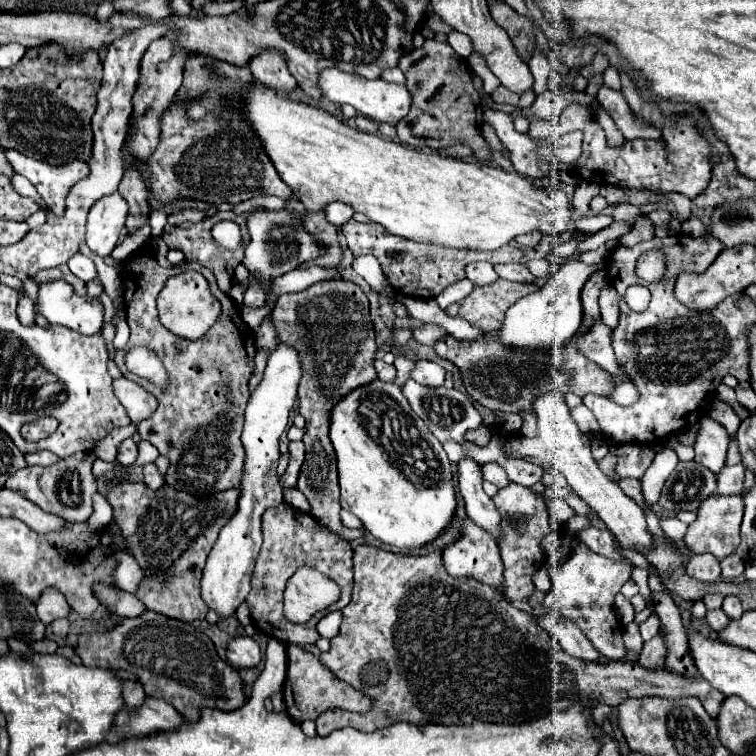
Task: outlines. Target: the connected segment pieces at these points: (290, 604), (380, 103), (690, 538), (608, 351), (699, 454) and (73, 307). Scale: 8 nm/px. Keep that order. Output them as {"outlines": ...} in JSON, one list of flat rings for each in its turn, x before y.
{"outlines":[[[301,567,287,581,285,617,289,617,289,621,305,623,317,611,323,611,329,605,337,603,339,597,341,597,341,589,335,581,331,581,327,575,319,573,317,569]],[[325,69,319,75,319,87,323,91,323,97,333,101,333,103,347,103,351,107,357,109,357,113,361,113,363,117,377,121,377,123,389,123,389,125,397,125,411,109,411,93,407,91,405,85,401,83,389,83,385,79,365,79,361,75,353,75,353,73,343,73,339,69]],[[711,495,703,501,703,505,697,509,697,519,689,525,687,535,683,537,687,549,693,555,699,553,711,553,715,555,719,561,731,553,735,553,737,545,739,545,739,527,741,527,741,517,743,517,743,501,741,495]],[[601,319,595,323,595,327,589,333,585,333,585,337,579,339,579,349,591,361,599,363,607,373,621,377,621,381,631,381,631,377,617,365,617,359,611,347,611,329,603,325]],[[711,417,701,419,701,431,695,441,695,463,707,467,715,475,725,467,727,447,729,447,729,433,723,425,713,421]],[[65,281,41,283,37,309,49,323,69,327,83,335,95,335,103,325,103,303,99,297,77,297]]]}

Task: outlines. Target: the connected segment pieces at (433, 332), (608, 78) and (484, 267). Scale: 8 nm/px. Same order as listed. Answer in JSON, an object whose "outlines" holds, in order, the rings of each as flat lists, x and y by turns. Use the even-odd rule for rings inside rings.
{"outlines":[[[425,325,413,327,411,333,413,333,413,337,415,337,419,343,423,343,423,345,433,345,433,343,439,341,441,337,445,337,445,333,441,333,441,329,435,329,435,325,429,325,429,327,425,327]],[[610,65,607,67,603,74,604,78,604,84,615,89,615,90,621,90,621,80,619,77,619,73,617,69]],[[477,261,477,263,469,263,465,267,465,275,469,281,473,281,475,285,491,285,493,281,499,279,499,275,493,271,491,263,485,261]]]}

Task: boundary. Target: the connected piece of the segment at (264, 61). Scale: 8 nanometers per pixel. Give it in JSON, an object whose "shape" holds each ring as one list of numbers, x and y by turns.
{"shape":[[265,51,249,63,249,69,257,77,257,83,277,91,279,95,289,95,297,87,297,81,289,73,281,53]]}

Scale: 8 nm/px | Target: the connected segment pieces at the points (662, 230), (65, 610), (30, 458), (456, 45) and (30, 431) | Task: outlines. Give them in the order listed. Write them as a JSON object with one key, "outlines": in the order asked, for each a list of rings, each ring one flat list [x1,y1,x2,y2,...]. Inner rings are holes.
{"outlines":[[[655,209,649,213,649,219,655,227,655,237,667,237,667,227,669,227,669,221,671,221,671,215,663,209]],[[47,589,37,603,37,615,45,625,51,625,51,621,55,621,57,617,69,615,69,605,65,597,61,597,61,593,57,593,55,589]],[[37,451,37,453,29,453,25,455,27,465,51,465,53,461,59,461,57,455,53,455,51,451]],[[451,31,451,33,447,35,447,43,455,49,457,55,461,55,461,57,465,57,465,59,467,59,467,57,471,55,471,51,473,51,471,39,469,39,467,35,459,33,459,31]],[[43,417,43,419,37,419,37,421,29,423,29,425,25,425,21,429,21,433,23,433,23,437,27,441,39,441,39,439,43,439,45,435,49,435,55,429,57,429,57,421,53,417]]]}

